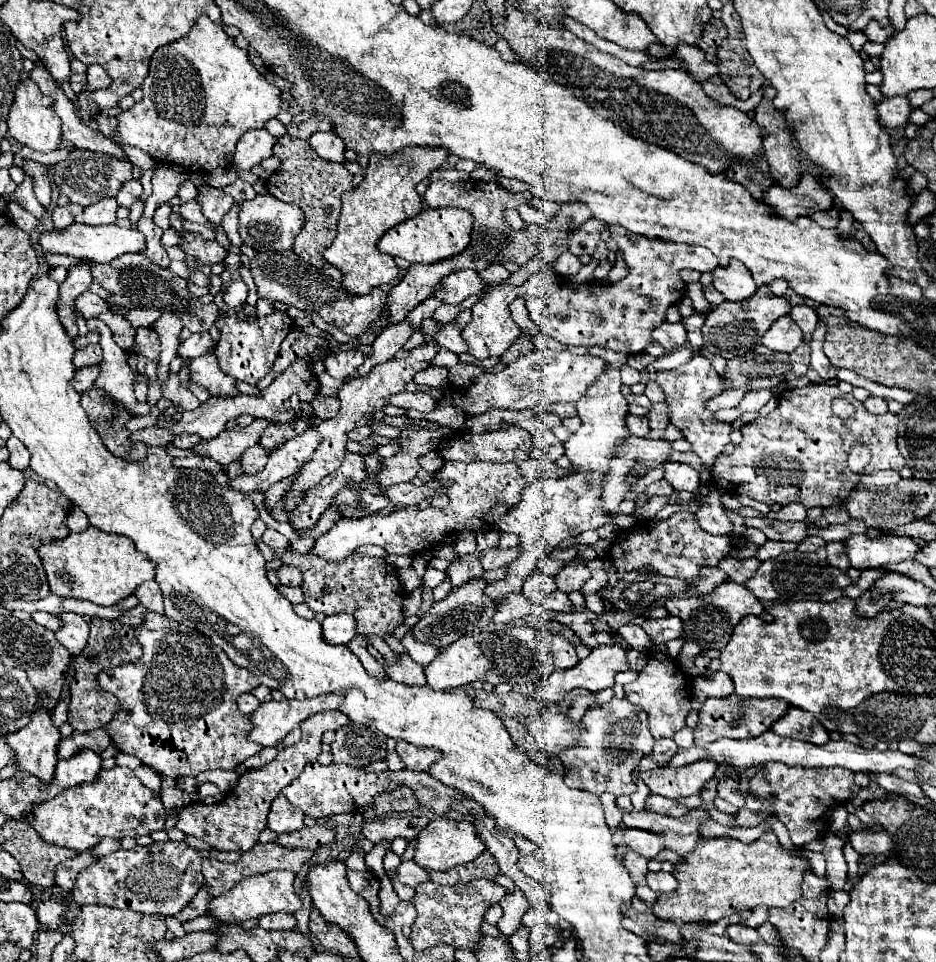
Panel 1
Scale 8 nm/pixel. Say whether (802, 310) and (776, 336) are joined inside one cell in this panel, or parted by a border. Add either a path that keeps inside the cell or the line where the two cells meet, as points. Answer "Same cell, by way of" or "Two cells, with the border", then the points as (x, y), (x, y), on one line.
Two cells, with the border (789, 314), (791, 316), (791, 319), (793, 319), (793, 321), (795, 321), (795, 323), (800, 327), (800, 330), (802, 331), (804, 337), (804, 342)

